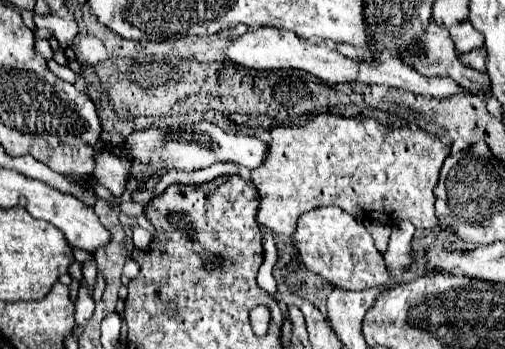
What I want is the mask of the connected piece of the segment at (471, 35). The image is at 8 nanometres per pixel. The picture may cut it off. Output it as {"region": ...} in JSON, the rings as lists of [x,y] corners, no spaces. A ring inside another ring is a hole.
{"region":[[[461,21],[461,23],[451,25],[449,35],[451,35],[451,39],[455,43],[455,49],[459,53],[467,53],[467,51],[483,45],[483,35],[479,31],[475,31],[469,21]]]}

